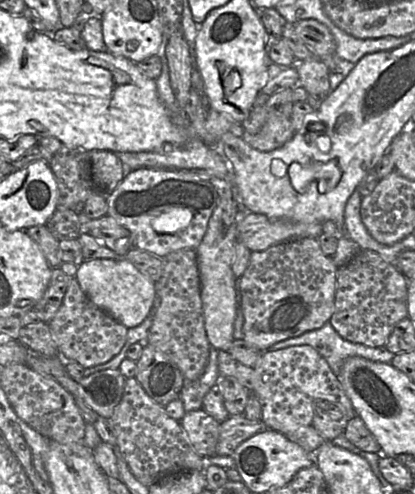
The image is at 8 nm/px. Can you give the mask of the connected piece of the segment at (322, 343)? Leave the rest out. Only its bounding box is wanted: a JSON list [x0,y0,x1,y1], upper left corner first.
[269,322,395,377]

